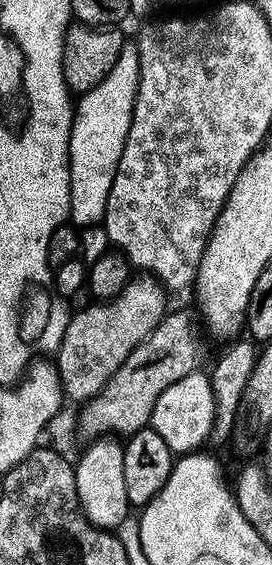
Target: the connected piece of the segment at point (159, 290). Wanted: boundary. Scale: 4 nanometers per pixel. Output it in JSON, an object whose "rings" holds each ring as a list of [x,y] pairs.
{"rings":[[[134,277],[113,299],[91,302],[91,307],[71,314],[70,324],[66,326],[62,344],[56,352],[58,372],[67,400],[75,399],[75,404],[81,405],[96,397],[96,393],[108,385],[112,373],[128,361],[128,353],[132,353],[132,349],[136,349],[136,345],[140,345],[140,341],[144,341],[144,337],[148,337],[148,333],[152,333],[163,315],[167,314],[165,294],[167,292],[157,279]]]}

